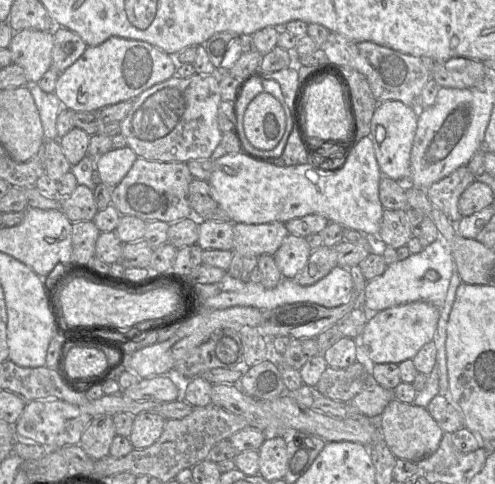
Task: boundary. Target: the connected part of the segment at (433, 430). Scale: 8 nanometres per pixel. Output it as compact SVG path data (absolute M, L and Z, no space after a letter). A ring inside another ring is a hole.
M393 399L384 409L380 418L380 432L381 438L396 458L415 463L438 449L444 433L427 408L397 399Z

